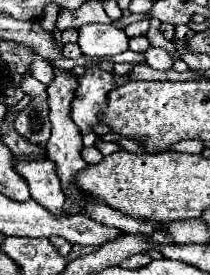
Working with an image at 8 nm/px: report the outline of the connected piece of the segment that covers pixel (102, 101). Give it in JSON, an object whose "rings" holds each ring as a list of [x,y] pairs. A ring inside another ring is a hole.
{"rings":[[[85,66],[85,76],[79,78],[75,100],[71,102],[71,120],[81,134],[91,134],[93,126],[101,124],[99,114],[107,110],[107,94],[117,86],[111,72],[99,72],[99,66]]]}

